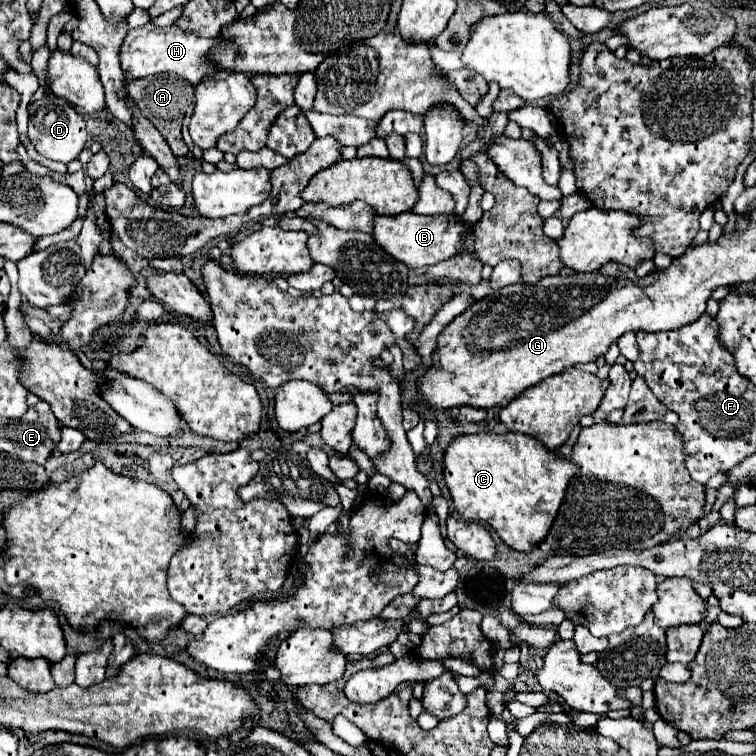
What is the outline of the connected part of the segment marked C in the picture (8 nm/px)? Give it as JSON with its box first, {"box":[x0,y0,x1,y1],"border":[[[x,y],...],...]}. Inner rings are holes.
{"box":[443,433,579,551],"border":[[[523,433],[461,435],[451,441],[443,455],[443,479],[461,517],[469,521],[485,521],[509,547],[517,551],[531,551],[545,539],[553,517],[557,515],[557,509],[565,497],[567,483],[577,473],[577,469],[579,467],[575,463],[561,459],[555,451],[545,449],[541,441]]]}

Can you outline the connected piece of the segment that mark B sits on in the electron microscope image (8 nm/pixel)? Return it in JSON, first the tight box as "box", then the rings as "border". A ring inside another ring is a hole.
{"box":[373,211,469,269],"border":[[[411,211],[399,213],[399,215],[375,215],[373,219],[373,239],[375,243],[389,253],[393,259],[405,263],[407,267],[419,269],[427,265],[441,263],[461,249],[461,233],[469,229],[465,221],[459,221],[455,215],[453,217],[425,217],[425,215],[415,215]]]}

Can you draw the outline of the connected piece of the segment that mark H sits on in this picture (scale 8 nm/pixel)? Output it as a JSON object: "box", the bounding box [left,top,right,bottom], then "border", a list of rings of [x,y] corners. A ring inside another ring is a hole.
{"box":[121,23,221,85],"border":[[[147,23],[137,29],[129,29],[121,49],[121,69],[127,77],[139,79],[147,75],[157,75],[157,73],[175,73],[179,77],[185,77],[193,85],[197,85],[203,75],[211,75],[217,67],[207,61],[207,53],[217,49],[221,45],[219,39],[199,39],[189,31],[181,31],[177,25],[167,25],[167,27],[157,27],[155,23]]]}

